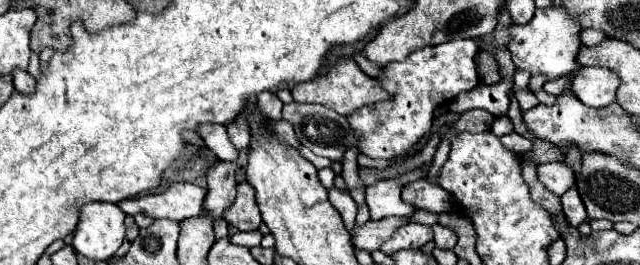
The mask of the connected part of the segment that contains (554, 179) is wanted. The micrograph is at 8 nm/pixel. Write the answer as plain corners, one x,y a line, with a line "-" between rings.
547,162
537,166
537,176
545,188
563,196
575,184
575,172
565,162

